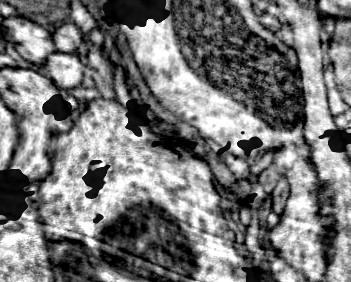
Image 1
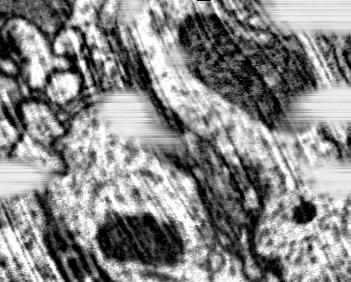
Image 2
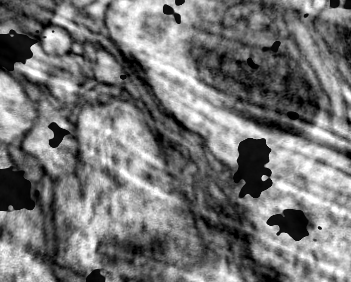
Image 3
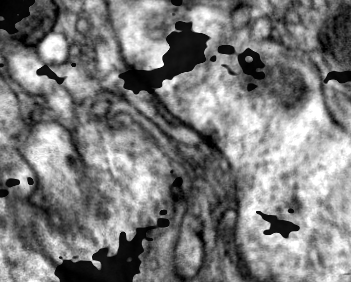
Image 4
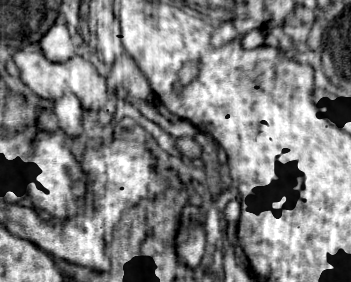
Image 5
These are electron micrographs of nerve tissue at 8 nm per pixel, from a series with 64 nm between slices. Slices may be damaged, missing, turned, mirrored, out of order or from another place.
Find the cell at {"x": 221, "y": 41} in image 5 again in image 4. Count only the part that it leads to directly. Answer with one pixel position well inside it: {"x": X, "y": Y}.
{"x": 241, "y": 18}

